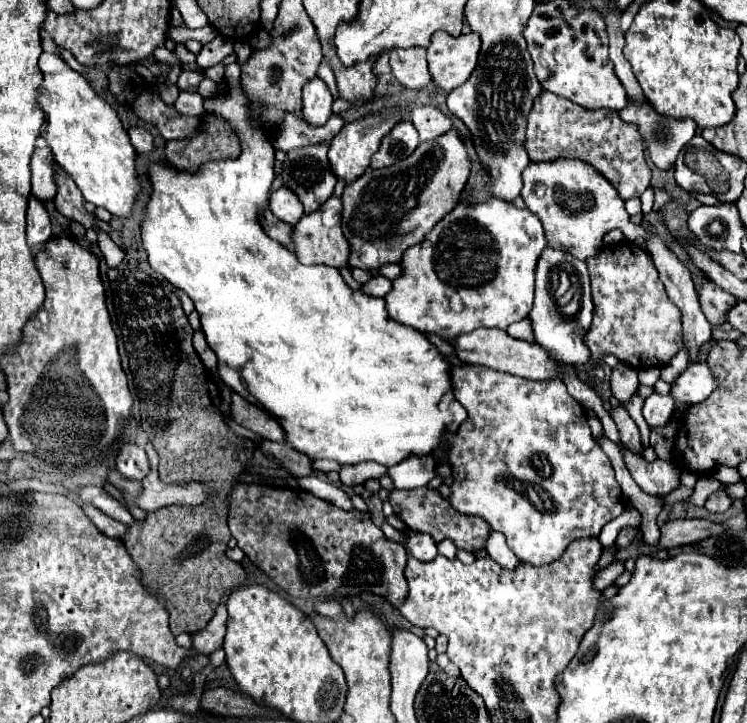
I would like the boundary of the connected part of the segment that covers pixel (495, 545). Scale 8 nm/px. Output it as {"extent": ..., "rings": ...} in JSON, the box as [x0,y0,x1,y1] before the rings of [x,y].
{"extent":[485,533,519,569],"rings":[[[491,533],[487,543],[485,543],[485,551],[491,559],[495,559],[499,565],[507,567],[507,569],[515,569],[515,565],[519,565],[519,559],[515,557],[515,553],[507,547],[505,543],[505,535],[501,533]]]}

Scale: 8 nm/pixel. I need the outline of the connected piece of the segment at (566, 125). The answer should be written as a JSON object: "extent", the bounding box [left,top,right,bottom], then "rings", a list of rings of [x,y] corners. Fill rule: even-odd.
{"extent":[525,91,651,199],"rings":[[[543,91],[541,97],[537,97],[537,105],[533,105],[533,113],[529,113],[525,147],[529,149],[531,161],[577,157],[591,163],[613,183],[621,199],[639,197],[649,187],[651,169],[645,161],[645,153],[641,149],[641,137],[637,137],[637,129],[633,129],[633,125],[625,125],[617,117],[617,113],[607,109],[589,111],[583,109],[581,105],[565,101],[563,97]]]}

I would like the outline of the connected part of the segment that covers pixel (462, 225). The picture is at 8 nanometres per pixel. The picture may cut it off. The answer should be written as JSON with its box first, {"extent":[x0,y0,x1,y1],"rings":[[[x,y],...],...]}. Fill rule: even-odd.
{"extent":[385,199,547,341],"rings":[[[487,199],[481,203],[459,203],[437,223],[421,245],[407,249],[401,261],[401,275],[393,281],[393,289],[385,295],[389,315],[421,333],[435,333],[441,339],[453,341],[461,333],[475,331],[479,327],[507,329],[511,323],[521,321],[533,307],[533,289],[537,261],[547,247],[547,237],[541,221],[529,209],[517,209],[511,203],[499,199]],[[451,299],[461,299],[461,309],[451,309]]]}

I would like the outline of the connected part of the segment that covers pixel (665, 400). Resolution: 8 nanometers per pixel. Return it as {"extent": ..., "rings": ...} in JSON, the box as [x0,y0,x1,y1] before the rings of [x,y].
{"extent":[643,393,675,427],"rings":[[[651,393],[643,405],[643,417],[649,423],[649,427],[661,427],[669,423],[673,411],[675,411],[675,401],[669,395]]]}

